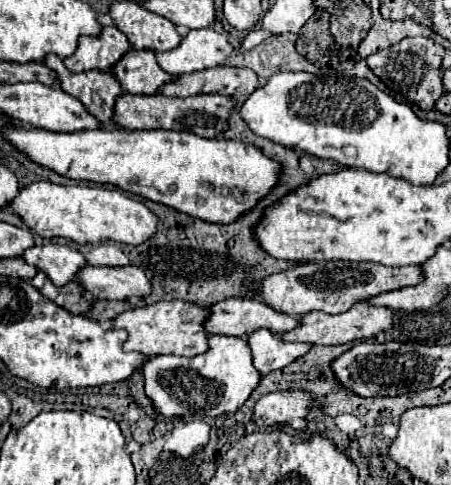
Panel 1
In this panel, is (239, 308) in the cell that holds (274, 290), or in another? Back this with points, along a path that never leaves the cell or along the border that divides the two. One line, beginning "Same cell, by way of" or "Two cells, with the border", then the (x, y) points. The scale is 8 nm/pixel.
Two cells, with the border (260, 297), (276, 311), (281, 311), (288, 315), (301, 316)

